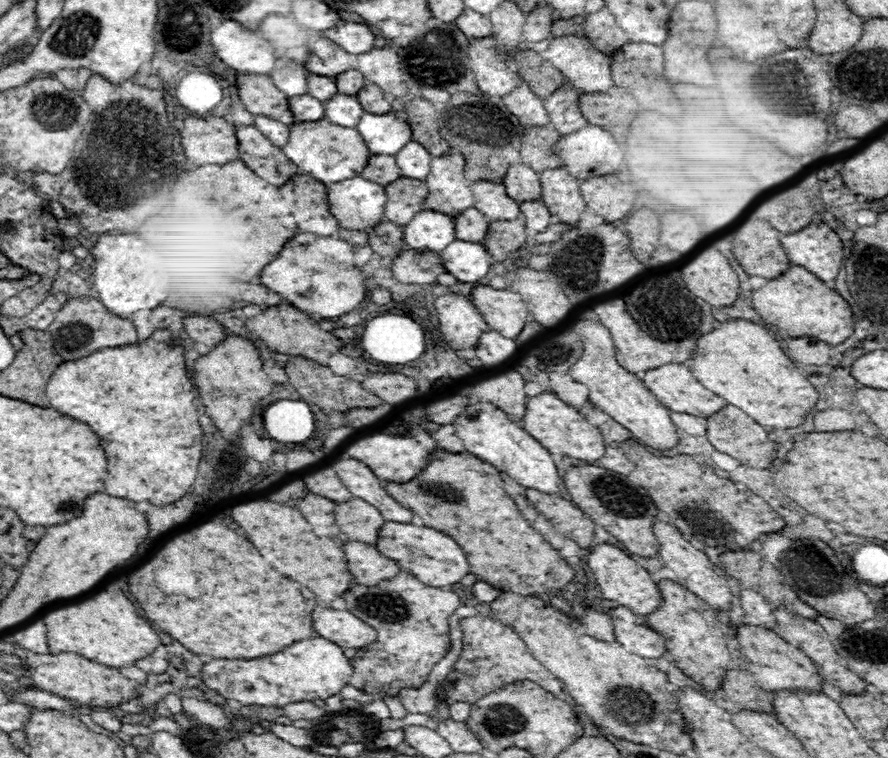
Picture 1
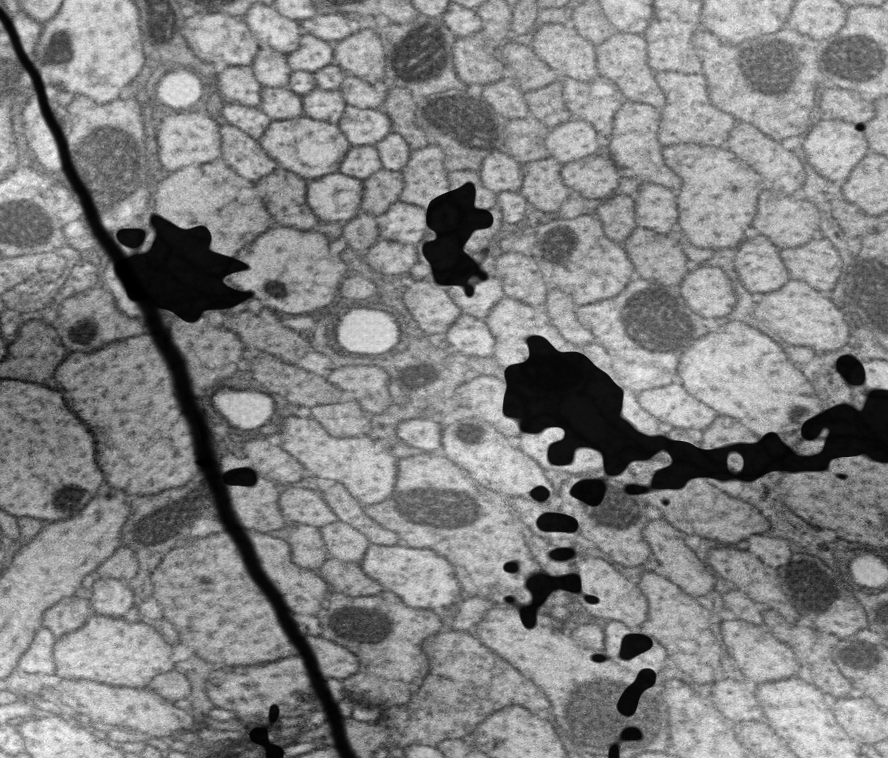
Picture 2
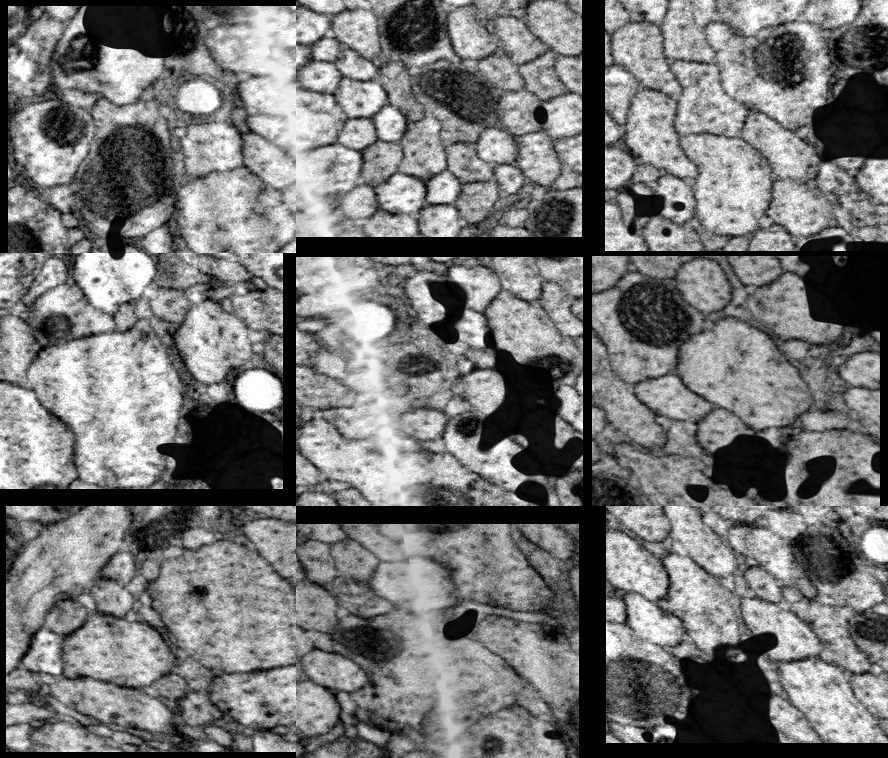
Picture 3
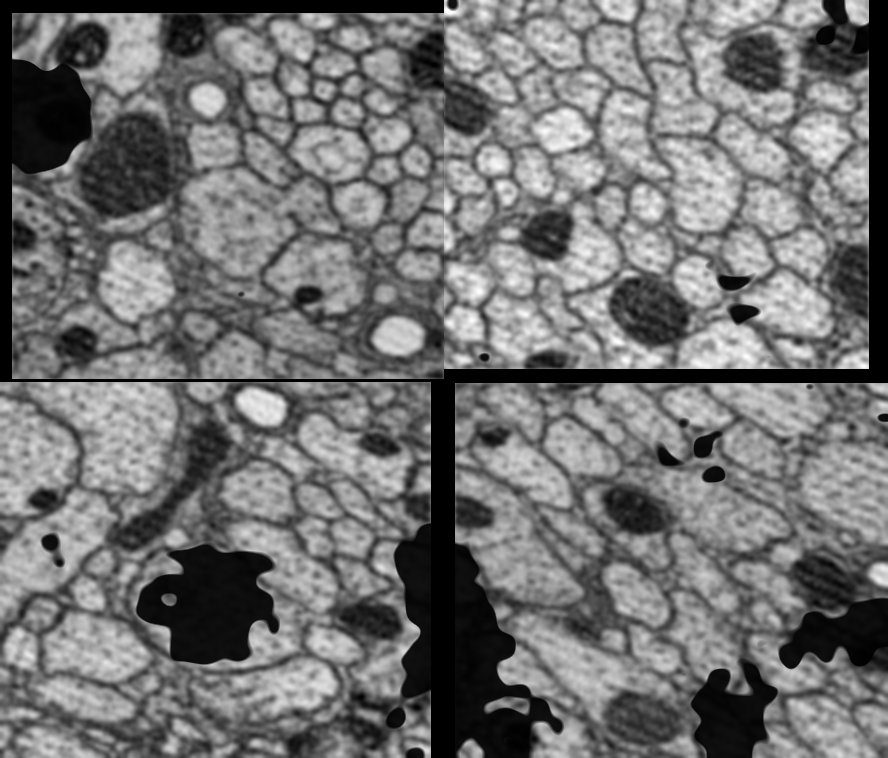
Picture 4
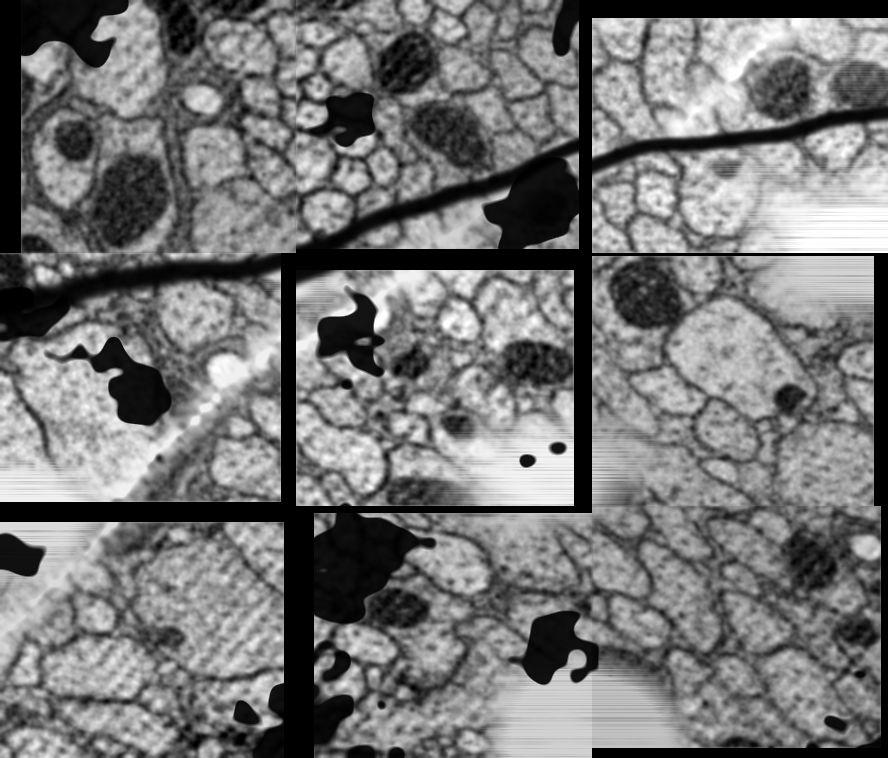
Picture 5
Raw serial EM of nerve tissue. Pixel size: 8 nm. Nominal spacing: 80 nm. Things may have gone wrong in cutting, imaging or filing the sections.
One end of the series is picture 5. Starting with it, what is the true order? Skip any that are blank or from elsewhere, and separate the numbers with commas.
5, 2, 3, 4, 1

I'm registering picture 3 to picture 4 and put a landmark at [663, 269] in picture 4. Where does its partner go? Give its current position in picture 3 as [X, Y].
[671, 273]

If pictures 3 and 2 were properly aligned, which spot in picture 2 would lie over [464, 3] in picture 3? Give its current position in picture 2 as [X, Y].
[472, 29]

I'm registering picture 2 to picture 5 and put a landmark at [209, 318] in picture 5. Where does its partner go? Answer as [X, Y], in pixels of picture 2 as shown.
[217, 353]

